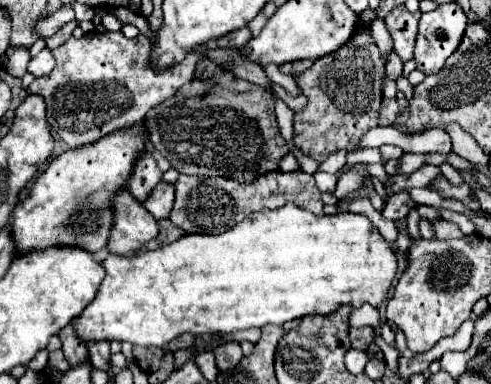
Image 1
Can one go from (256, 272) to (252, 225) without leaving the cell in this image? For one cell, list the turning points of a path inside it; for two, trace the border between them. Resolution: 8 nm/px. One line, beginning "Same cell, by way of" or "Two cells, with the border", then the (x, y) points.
Same cell, by way of (249, 249)

